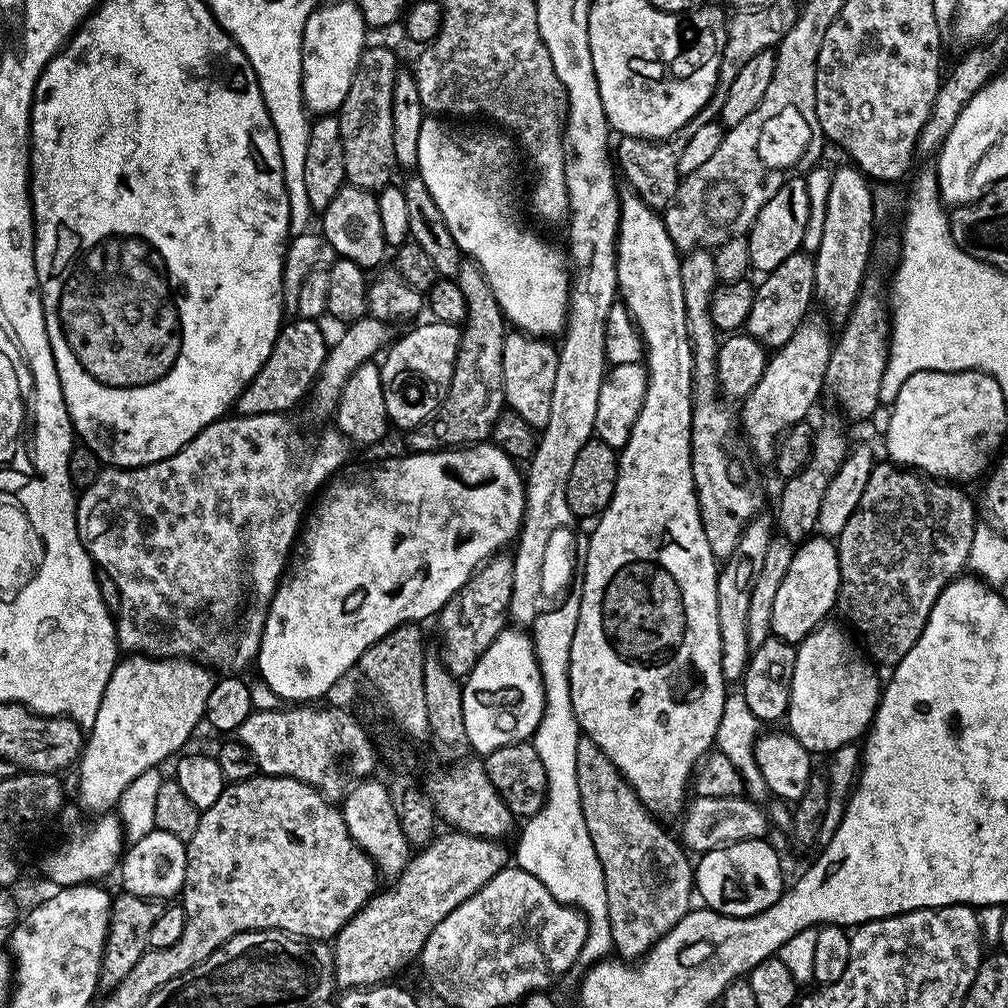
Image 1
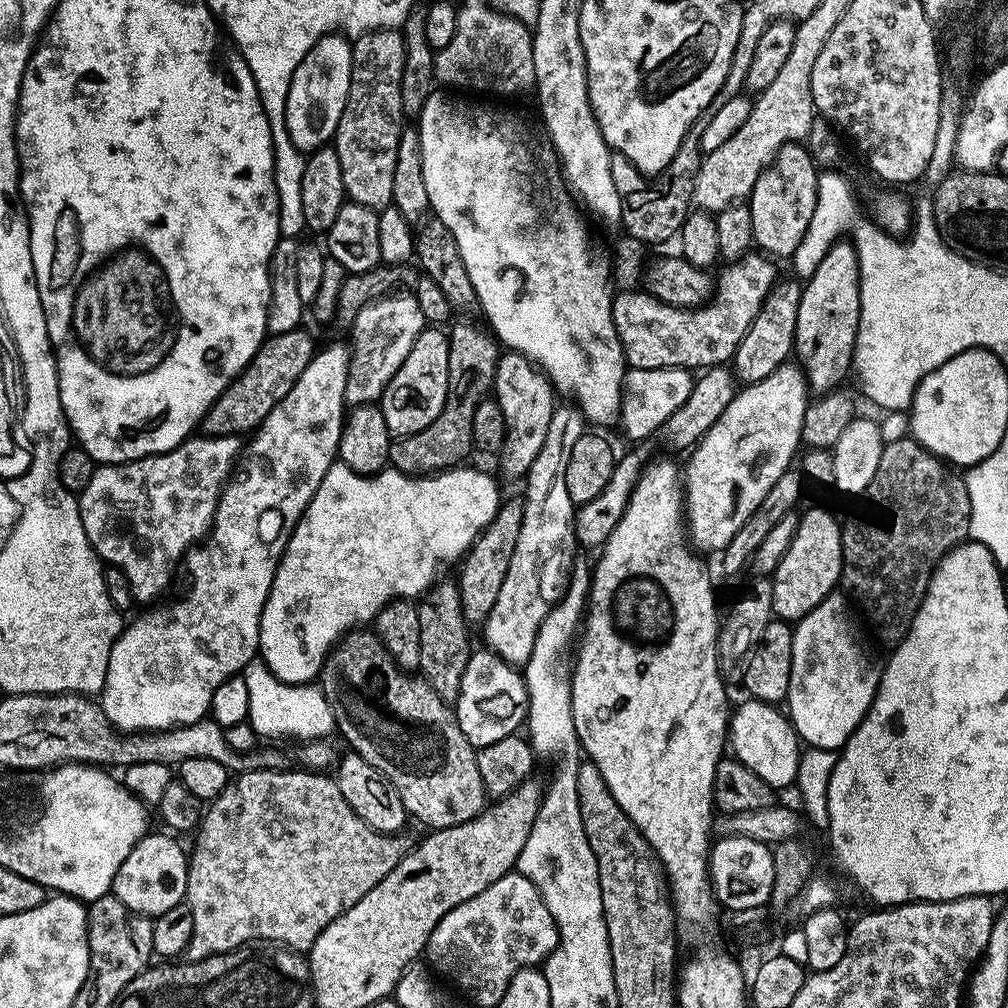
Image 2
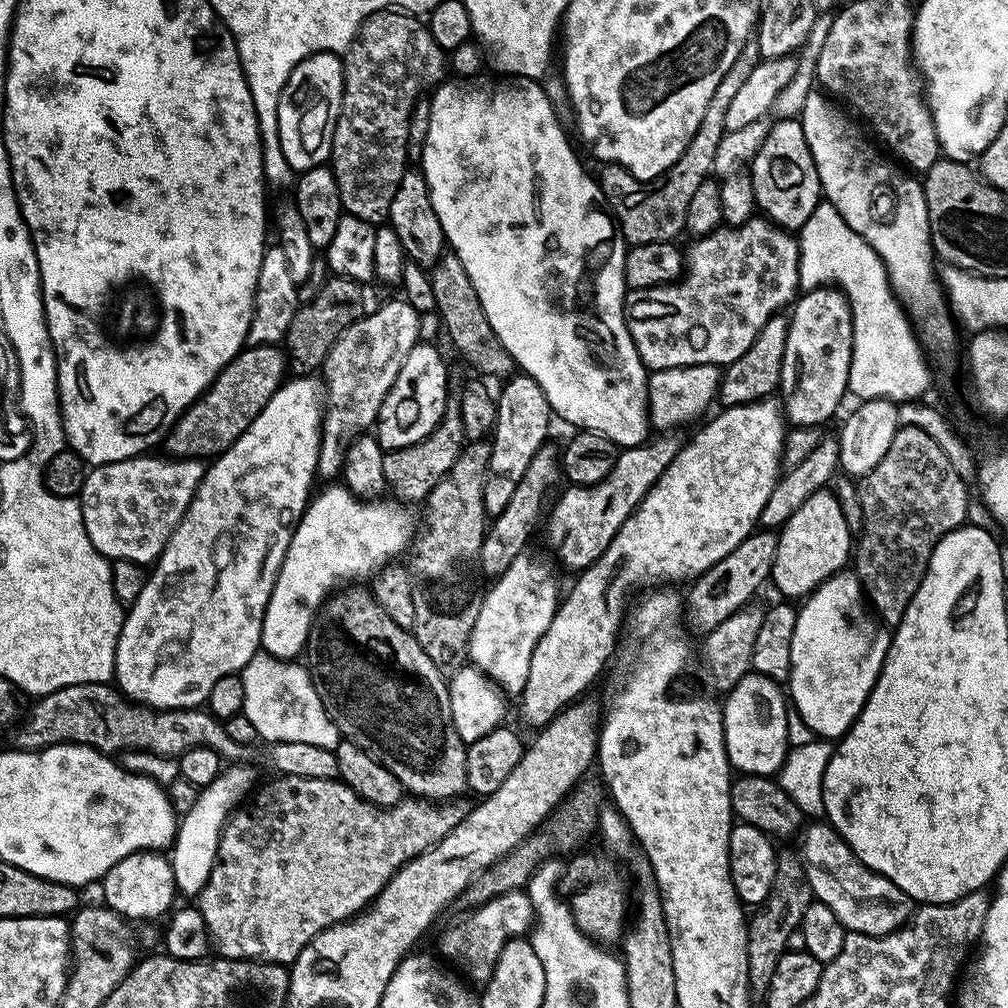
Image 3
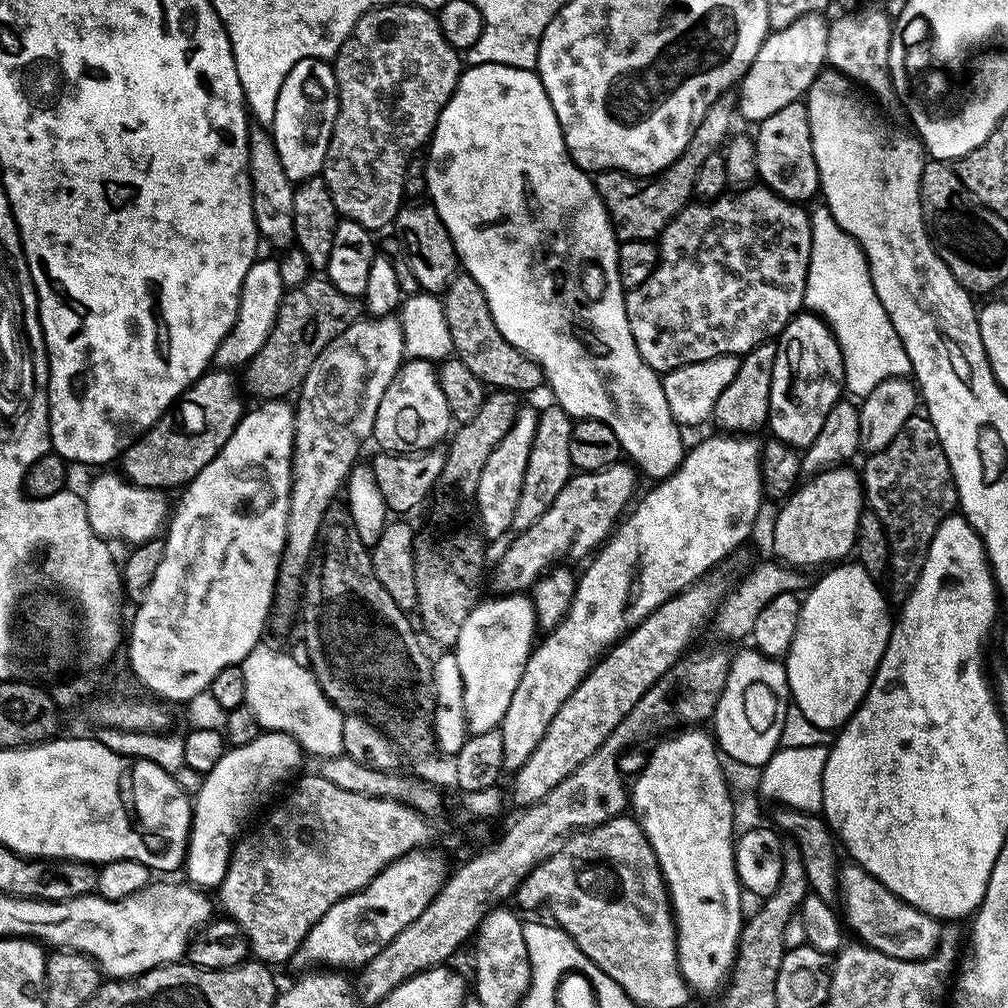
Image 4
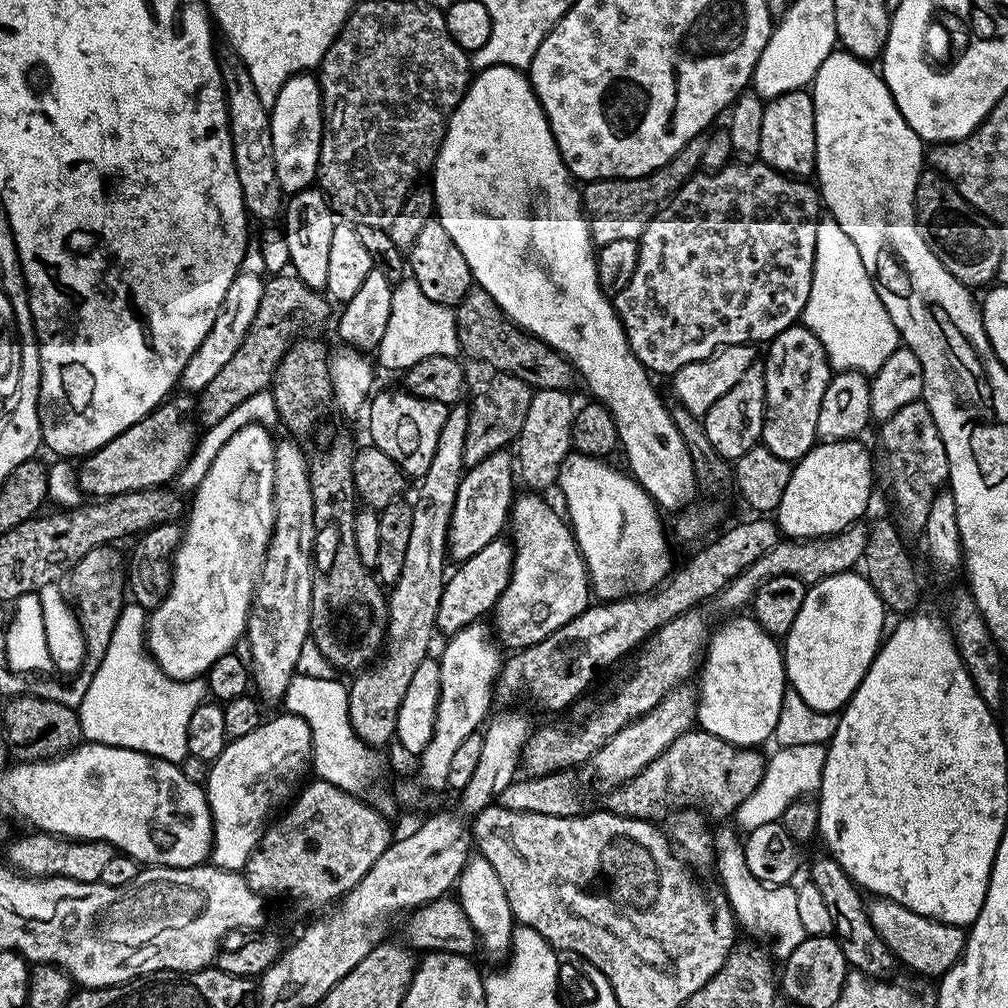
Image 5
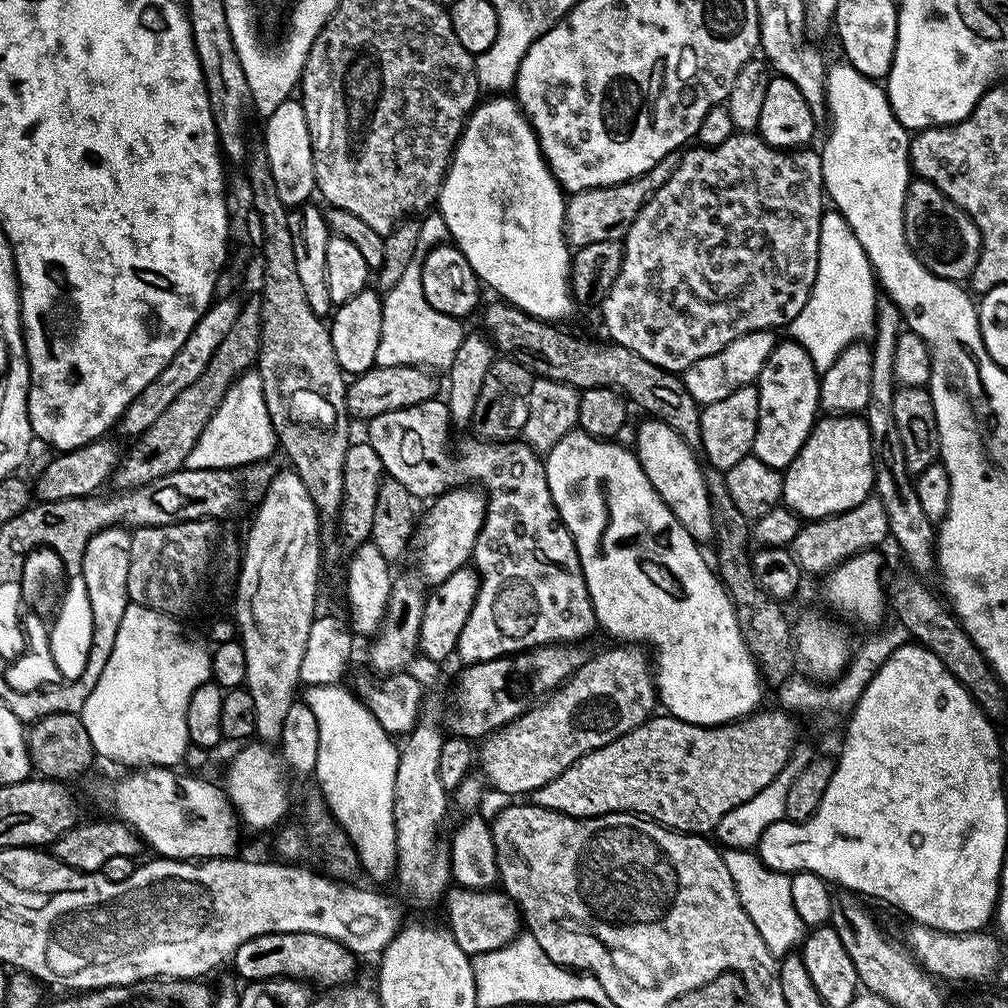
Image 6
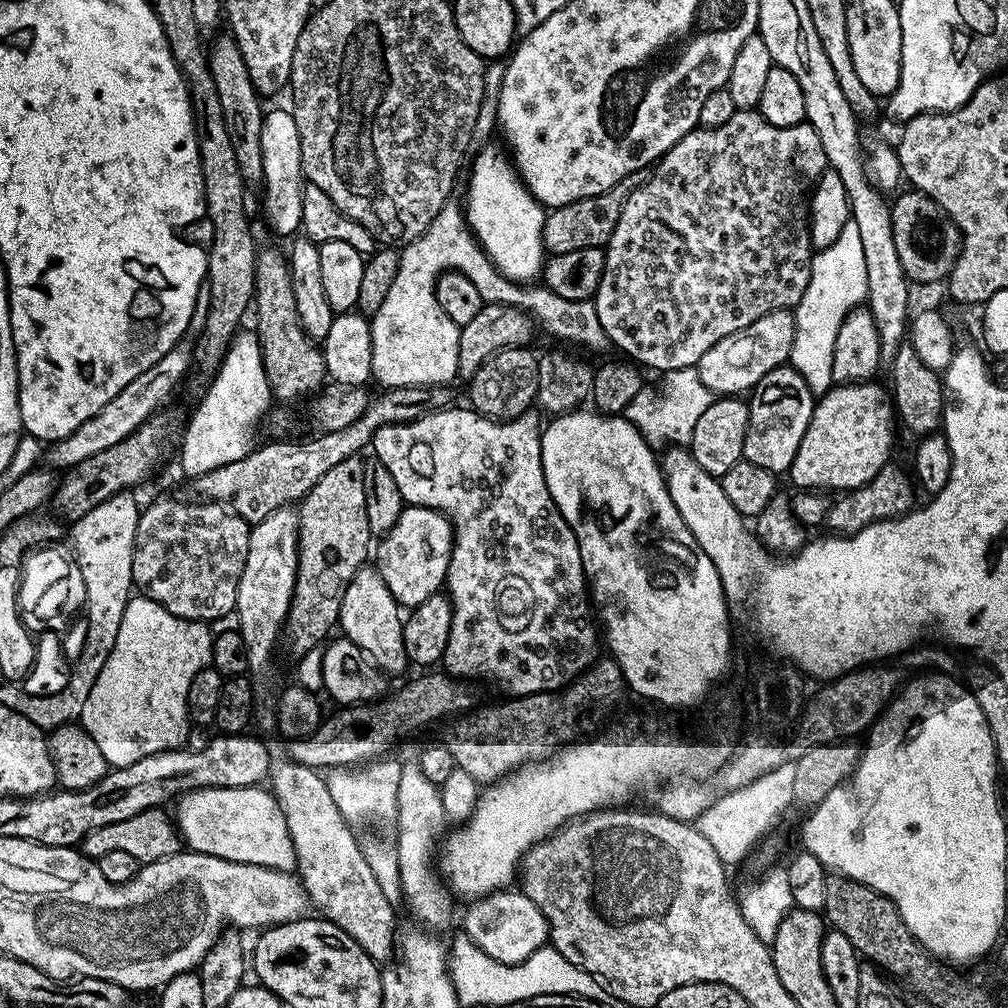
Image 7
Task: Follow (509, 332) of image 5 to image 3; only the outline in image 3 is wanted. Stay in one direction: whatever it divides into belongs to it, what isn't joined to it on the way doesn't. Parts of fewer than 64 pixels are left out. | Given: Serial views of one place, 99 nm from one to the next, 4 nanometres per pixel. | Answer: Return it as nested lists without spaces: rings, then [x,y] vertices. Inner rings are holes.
[[[448,250],[440,257],[430,270],[430,279],[434,298],[436,299],[436,312],[448,331],[454,347],[460,351],[460,356],[472,368],[477,368],[479,375],[484,378],[488,376],[500,376],[504,378],[510,372],[510,357],[506,346],[494,334],[486,314],[480,308],[480,299],[474,290],[474,286],[468,281],[466,266],[456,257],[455,251]]]

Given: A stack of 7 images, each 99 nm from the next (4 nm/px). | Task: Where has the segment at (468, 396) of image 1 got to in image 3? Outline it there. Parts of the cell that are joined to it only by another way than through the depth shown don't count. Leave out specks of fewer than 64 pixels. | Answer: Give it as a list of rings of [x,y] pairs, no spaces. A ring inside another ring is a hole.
[[[456,402],[449,403],[444,409],[444,417],[440,419],[440,425],[426,438],[422,438],[422,442],[414,442],[410,446],[385,451],[382,458],[382,474],[386,474],[387,491],[393,492],[391,495],[400,502],[405,502],[404,500],[427,501],[430,490],[434,490],[434,486],[442,482],[450,466],[454,466],[465,443],[460,405]]]

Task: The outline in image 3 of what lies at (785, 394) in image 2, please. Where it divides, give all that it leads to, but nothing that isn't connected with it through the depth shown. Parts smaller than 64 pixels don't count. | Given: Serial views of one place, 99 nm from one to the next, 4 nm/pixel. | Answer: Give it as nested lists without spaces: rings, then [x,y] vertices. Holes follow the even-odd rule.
[[[765,398],[763,400],[755,400],[753,404],[739,404],[733,408],[725,407],[724,412],[720,412],[692,441],[685,443],[681,447],[680,452],[674,458],[674,462],[670,462],[670,466],[666,466],[664,473],[658,478],[658,482],[654,482],[654,486],[645,494],[644,500],[633,510],[632,513],[622,522],[622,526],[614,534],[613,540],[603,548],[603,552],[597,560],[584,569],[575,578],[576,585],[559,601],[559,607],[553,616],[550,626],[546,627],[546,632],[542,634],[541,640],[534,647],[533,657],[530,658],[529,677],[526,678],[525,688],[519,697],[520,712],[524,715],[524,720],[528,724],[533,724],[533,729],[539,730],[548,724],[552,719],[563,712],[569,704],[581,699],[585,695],[584,692],[596,679],[600,676],[600,671],[608,664],[608,659],[612,656],[612,651],[616,648],[616,639],[620,636],[620,623],[625,623],[626,608],[624,612],[624,603],[628,600],[632,588],[640,588],[643,584],[652,584],[648,586],[668,586],[673,582],[671,580],[691,581],[693,578],[702,575],[706,570],[710,570],[710,566],[714,566],[718,562],[722,562],[722,558],[726,558],[726,554],[730,554],[734,550],[734,546],[738,546],[744,539],[752,533],[757,527],[760,515],[762,514],[762,506],[766,506],[766,498],[770,498],[770,490],[774,490],[778,477],[782,472],[782,457],[784,454],[784,434],[786,431],[786,417],[782,411],[781,405],[775,399]]]

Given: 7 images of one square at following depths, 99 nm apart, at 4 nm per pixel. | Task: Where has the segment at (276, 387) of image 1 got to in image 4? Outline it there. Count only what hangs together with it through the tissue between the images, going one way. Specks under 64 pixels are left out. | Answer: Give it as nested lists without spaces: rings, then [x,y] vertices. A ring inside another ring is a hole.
[[[209,370],[185,390],[184,395],[141,436],[124,449],[123,475],[131,484],[147,488],[179,489],[186,486],[226,446],[230,434],[244,417],[246,405],[241,385],[231,371]]]

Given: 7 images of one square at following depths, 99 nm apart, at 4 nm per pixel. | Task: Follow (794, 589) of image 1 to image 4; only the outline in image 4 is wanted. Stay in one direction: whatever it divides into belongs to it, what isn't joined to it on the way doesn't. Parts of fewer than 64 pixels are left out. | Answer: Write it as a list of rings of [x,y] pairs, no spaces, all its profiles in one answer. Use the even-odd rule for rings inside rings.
[[[848,466],[828,468],[805,479],[796,491],[779,505],[780,513],[776,516],[776,525],[772,528],[772,548],[783,563],[797,569],[816,568],[819,564],[832,566],[843,561],[847,552],[851,553],[856,546],[856,535],[860,513],[866,508],[864,489],[859,475],[856,476]]]

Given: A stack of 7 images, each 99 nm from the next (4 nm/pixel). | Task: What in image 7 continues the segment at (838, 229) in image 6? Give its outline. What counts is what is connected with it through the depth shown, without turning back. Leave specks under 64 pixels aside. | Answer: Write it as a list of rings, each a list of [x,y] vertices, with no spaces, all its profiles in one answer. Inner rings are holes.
[[[849,218],[838,238],[813,255],[806,294],[802,294],[794,309],[796,329],[787,363],[804,379],[813,397],[823,396],[832,384],[834,338],[838,338],[838,330],[846,314],[861,307],[867,299],[866,258],[862,258],[862,237],[858,235],[858,226]]]

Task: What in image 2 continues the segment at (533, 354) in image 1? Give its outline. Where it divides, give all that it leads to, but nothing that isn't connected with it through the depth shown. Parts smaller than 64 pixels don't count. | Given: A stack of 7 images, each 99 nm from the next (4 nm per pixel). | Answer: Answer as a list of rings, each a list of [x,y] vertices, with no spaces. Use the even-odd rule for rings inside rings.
[[[508,350],[501,355],[496,363],[494,399],[506,418],[508,433],[498,460],[501,470],[512,480],[528,475],[534,458],[538,458],[538,450],[542,450],[542,442],[546,442],[546,430],[550,430],[550,418],[554,411],[552,396],[554,389],[547,373],[527,360],[521,352]]]

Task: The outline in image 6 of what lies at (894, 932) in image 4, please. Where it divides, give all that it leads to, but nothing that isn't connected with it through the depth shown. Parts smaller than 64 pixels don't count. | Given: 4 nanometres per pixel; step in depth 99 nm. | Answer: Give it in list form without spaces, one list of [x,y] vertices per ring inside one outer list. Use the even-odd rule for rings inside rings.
[[[909,923],[908,941],[906,947],[915,956],[923,968],[933,978],[944,980],[984,980],[987,976],[992,976],[996,972],[996,967],[1000,964],[999,941],[993,936],[987,936],[987,931],[979,932],[943,932],[937,928],[931,928],[925,924]]]

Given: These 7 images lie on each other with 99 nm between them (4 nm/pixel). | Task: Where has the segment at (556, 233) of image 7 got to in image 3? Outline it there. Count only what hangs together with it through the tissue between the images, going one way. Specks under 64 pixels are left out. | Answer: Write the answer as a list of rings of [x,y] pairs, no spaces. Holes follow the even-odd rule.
[[[750,39],[746,46],[734,58],[734,66],[726,70],[722,82],[718,82],[718,90],[714,90],[714,98],[710,98],[710,106],[706,106],[706,114],[702,114],[702,122],[690,138],[686,150],[664,171],[658,183],[636,180],[621,164],[604,164],[601,167],[598,183],[607,207],[614,213],[618,221],[619,231],[629,245],[649,244],[655,240],[665,242],[673,239],[676,231],[681,231],[682,221],[686,214],[686,206],[690,206],[690,198],[694,198],[694,190],[702,186],[702,182],[713,175],[714,154],[718,154],[718,142],[724,137],[726,126],[726,110],[734,99],[734,94],[742,87],[742,82],[750,77],[754,68],[761,62],[760,51],[756,39]]]

